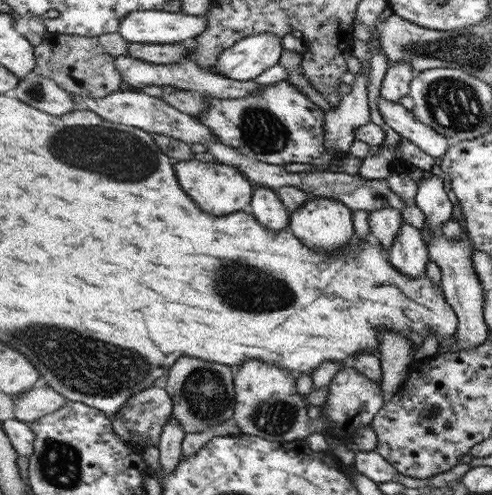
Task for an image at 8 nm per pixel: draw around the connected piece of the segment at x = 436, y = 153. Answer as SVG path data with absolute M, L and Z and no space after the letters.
M378 97L378 109L382 119L394 132L416 145L420 150L433 158L440 158L448 150L451 141L419 122L413 112L408 112L399 103L388 102L384 97Z

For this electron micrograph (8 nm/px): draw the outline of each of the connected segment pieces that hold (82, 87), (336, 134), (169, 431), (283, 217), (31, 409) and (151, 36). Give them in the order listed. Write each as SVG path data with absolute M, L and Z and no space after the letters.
M49 32L42 43L36 46L35 53L36 66L33 73L52 79L70 94L102 98L116 92L122 84L112 53L99 43L98 37Z
M355 74L351 92L332 111L324 111L324 147L335 155L348 152L356 129L371 124L368 110L368 76Z
M171 416L164 425L160 442L157 446L160 450L159 463L163 474L173 472L179 466L181 457L183 457L182 444L185 435L183 427Z
M259 186L252 197L252 214L268 230L280 232L290 228L290 216L278 195L277 190L271 187Z
M42 381L33 386L32 390L21 394L15 399L15 418L27 424L60 410L67 398L52 390Z
M137 10L121 22L118 39L126 43L176 44L194 40L209 26L209 12L202 16Z

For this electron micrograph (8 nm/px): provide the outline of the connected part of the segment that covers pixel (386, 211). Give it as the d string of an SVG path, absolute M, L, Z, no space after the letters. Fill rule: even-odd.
M386 207L369 214L371 239L382 244L382 249L389 250L402 228L403 215L398 209Z

